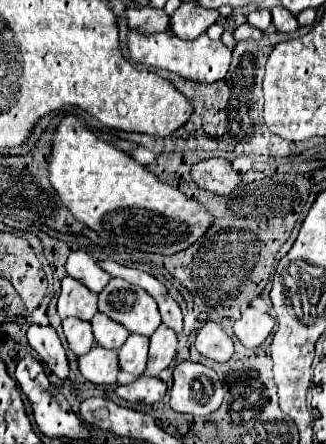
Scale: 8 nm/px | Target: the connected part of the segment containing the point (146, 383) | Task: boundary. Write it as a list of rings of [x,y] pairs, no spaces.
[[[141,375],[139,379],[135,379],[129,385],[119,385],[115,389],[115,393],[117,393],[117,397],[121,397],[125,401],[131,401],[131,403],[141,401],[145,405],[151,405],[151,403],[157,403],[163,399],[163,395],[167,393],[167,385],[157,377]]]

